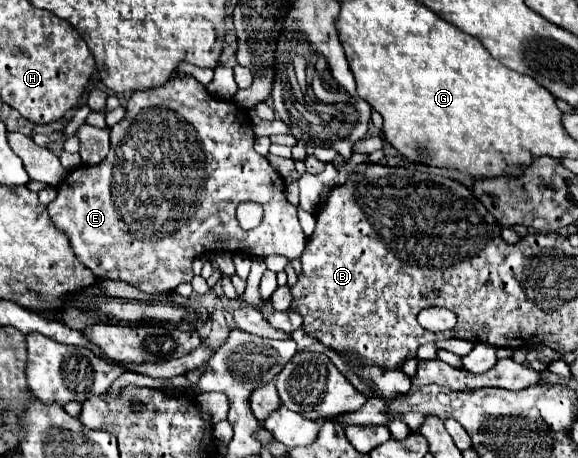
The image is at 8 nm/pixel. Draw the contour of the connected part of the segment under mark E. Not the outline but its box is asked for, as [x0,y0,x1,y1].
[47,76,305,294]

